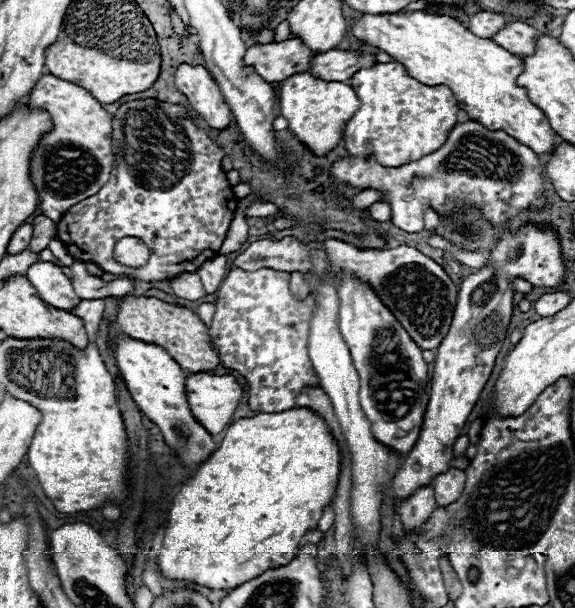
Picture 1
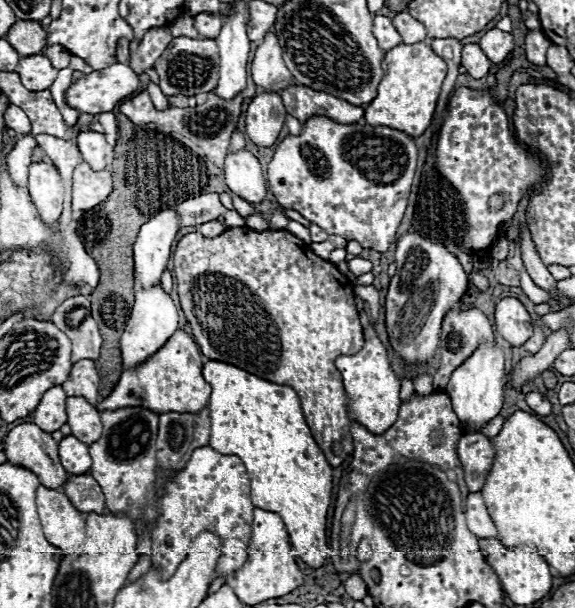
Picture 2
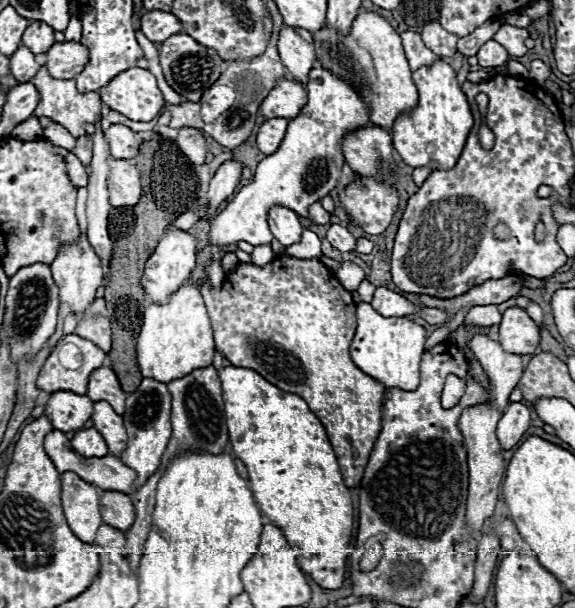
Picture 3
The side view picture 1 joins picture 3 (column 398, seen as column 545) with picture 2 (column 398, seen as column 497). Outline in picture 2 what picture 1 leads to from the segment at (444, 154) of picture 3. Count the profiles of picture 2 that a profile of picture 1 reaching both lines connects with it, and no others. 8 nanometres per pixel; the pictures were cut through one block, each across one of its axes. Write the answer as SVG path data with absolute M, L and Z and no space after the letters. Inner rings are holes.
M426 42L398 44L384 56L386 74L380 80L378 96L364 108L364 118L370 126L388 126L410 136L420 136L432 120L440 86L446 76L446 62L434 54Z

